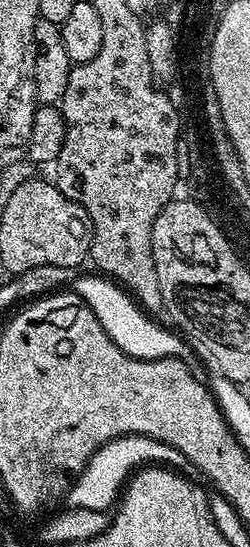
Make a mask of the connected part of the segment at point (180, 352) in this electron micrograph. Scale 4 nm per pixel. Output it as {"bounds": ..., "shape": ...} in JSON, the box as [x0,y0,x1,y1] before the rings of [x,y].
{"bounds":[72,276,193,361],"shape":[[[78,276],[72,283],[73,293],[88,304],[88,308],[100,320],[104,332],[114,341],[125,354],[133,358],[179,358],[182,361],[189,361],[193,357],[193,350],[181,335],[175,331],[168,331],[164,327],[154,324],[155,319],[147,314],[117,282],[105,277],[83,278]]]}

